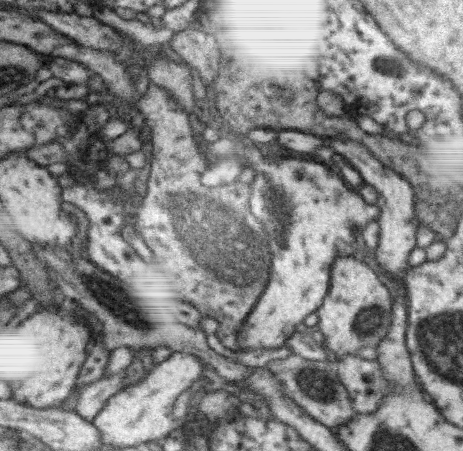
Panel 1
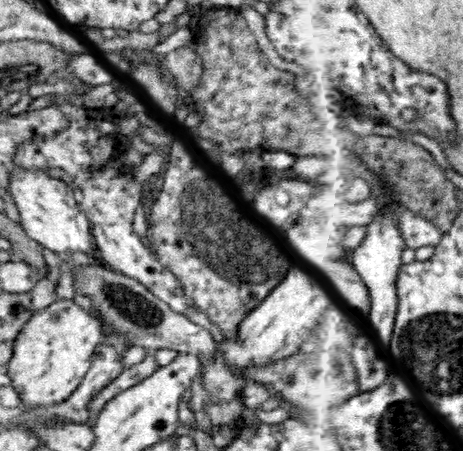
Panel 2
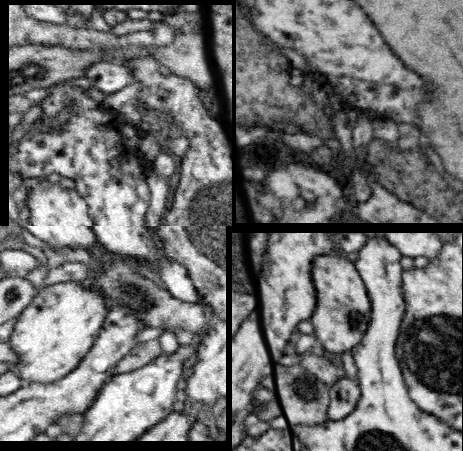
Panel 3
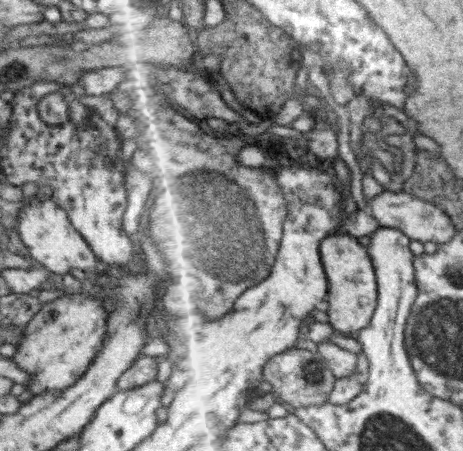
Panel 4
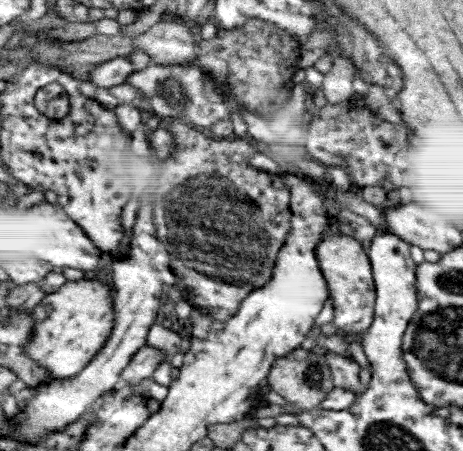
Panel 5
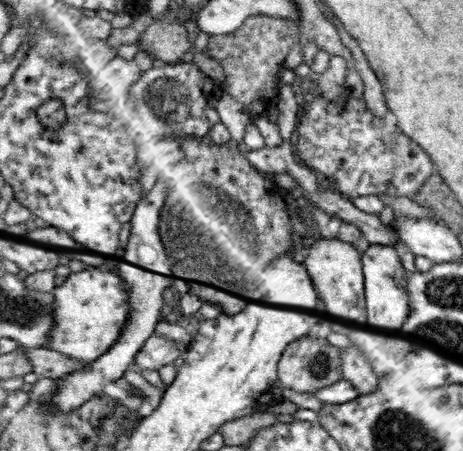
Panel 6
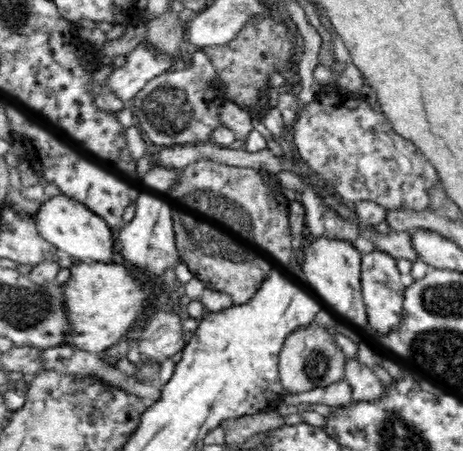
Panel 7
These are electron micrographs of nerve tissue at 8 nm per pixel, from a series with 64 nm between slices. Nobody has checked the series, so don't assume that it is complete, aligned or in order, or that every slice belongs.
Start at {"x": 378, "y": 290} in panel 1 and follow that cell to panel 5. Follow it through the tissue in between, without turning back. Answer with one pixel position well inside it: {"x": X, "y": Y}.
{"x": 343, "y": 259}

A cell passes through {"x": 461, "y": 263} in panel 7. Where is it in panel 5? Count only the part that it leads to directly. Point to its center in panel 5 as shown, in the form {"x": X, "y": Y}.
{"x": 420, "y": 226}

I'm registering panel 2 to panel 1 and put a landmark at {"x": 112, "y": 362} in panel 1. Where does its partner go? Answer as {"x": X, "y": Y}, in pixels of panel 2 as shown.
{"x": 117, "y": 365}

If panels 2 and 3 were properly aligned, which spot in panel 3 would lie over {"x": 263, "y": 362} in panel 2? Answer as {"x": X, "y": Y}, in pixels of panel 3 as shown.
{"x": 263, "y": 368}

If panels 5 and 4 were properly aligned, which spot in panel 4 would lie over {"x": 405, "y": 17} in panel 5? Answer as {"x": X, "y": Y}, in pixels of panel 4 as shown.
{"x": 404, "y": 11}

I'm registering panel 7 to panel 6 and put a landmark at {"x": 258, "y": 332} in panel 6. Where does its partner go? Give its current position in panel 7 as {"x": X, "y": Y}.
{"x": 258, "y": 328}

